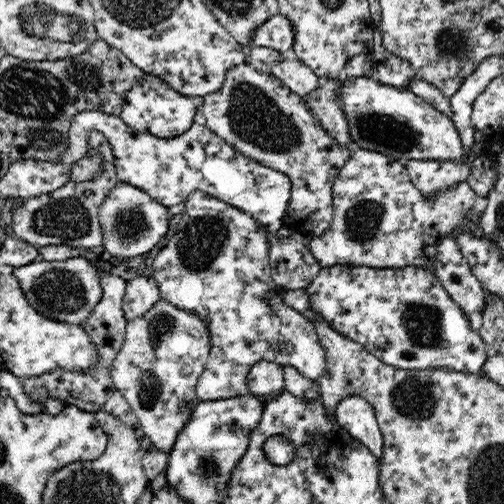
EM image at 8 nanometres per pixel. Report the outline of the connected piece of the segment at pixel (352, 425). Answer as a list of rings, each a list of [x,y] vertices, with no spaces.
[[[346,397],[337,404],[334,414],[336,422],[379,460],[384,441],[371,404],[362,397]]]

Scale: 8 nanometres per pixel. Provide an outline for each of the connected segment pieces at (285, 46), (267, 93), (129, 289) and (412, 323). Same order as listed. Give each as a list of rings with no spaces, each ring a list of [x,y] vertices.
[[[280,13],[257,26],[251,34],[255,46],[274,49],[285,55],[291,54],[294,39],[291,22]]]
[[[246,62],[232,67],[222,88],[203,97],[200,109],[205,118],[205,125],[246,158],[287,174],[291,180],[291,198],[283,218],[283,226],[304,236],[322,236],[332,224],[332,187],[335,176],[356,146],[352,142],[346,147],[338,145],[320,125],[320,121],[310,113],[303,98],[284,86],[280,79],[270,73],[259,72]]]
[[[138,276],[129,280],[126,284],[126,294],[122,307],[127,322],[139,317],[144,317],[159,302],[160,291],[156,285],[156,279]]]
[[[321,267],[318,276],[305,292],[314,308],[313,312],[319,314],[320,320],[343,336],[358,342],[368,353],[388,366],[402,370],[450,369],[478,373],[490,354],[479,332],[472,328],[469,316],[452,301],[436,274],[425,268]]]

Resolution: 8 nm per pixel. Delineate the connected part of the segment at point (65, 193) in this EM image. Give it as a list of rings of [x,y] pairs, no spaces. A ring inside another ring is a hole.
[[[90,130],[90,134],[88,134],[88,151],[85,153],[86,157],[84,158],[83,163],[85,163],[87,160],[88,155],[94,153],[100,153],[100,157],[102,157],[102,172],[100,172],[100,176],[98,176],[98,178],[94,178],[94,180],[88,180],[88,182],[68,182],[64,186],[53,190],[51,193],[39,194],[34,198],[23,199],[21,206],[18,206],[18,208],[12,212],[12,230],[14,230],[14,238],[23,240],[24,242],[27,242],[28,244],[36,247],[43,247],[48,245],[66,245],[74,248],[78,248],[78,246],[80,246],[80,248],[94,248],[94,246],[102,246],[102,244],[104,244],[104,235],[102,235],[102,225],[100,225],[98,210],[100,208],[100,204],[106,200],[106,196],[110,194],[110,190],[115,187],[115,184],[118,183],[119,180],[116,174],[116,167],[114,166],[114,155],[112,154],[112,149],[108,139],[101,132],[98,132],[97,130]]]

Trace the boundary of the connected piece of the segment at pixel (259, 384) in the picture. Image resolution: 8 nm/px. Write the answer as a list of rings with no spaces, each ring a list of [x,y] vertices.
[[[256,362],[248,372],[248,391],[260,396],[282,393],[285,390],[283,372],[284,369],[275,362]]]

